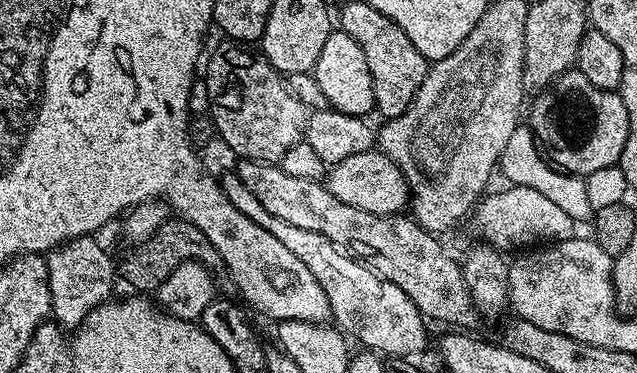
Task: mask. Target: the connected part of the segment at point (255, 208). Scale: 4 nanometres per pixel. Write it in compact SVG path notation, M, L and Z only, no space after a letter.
M232 173L222 179L222 188L230 205L234 205L238 213L250 217L254 225L262 225L266 233L274 233L274 237L278 237L278 241L282 241L282 245L286 245L286 249L290 249L290 253L294 253L294 257L298 257L298 261L302 261L302 265L310 269L330 301L335 326L345 336L353 340L356 338L361 343L361 348L384 357L416 357L429 346L428 331L424 328L426 317L418 309L418 305L414 305L414 301L410 301L410 297L406 297L402 289L398 289L398 285L386 281L372 268L365 267L359 259L342 253L341 248L322 237L322 233L298 229L298 225L278 221L274 213L266 213L266 209L262 209L262 201L258 201L258 197L254 197L254 193L246 189L239 174Z

